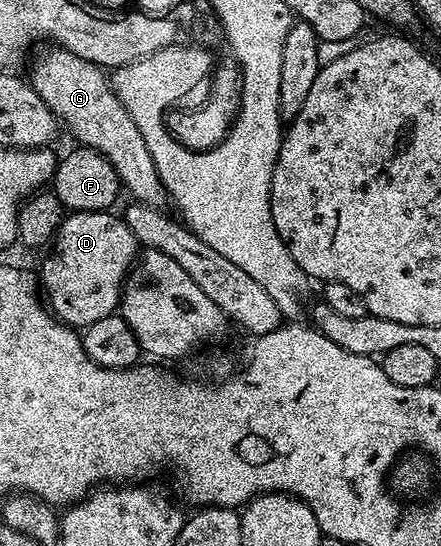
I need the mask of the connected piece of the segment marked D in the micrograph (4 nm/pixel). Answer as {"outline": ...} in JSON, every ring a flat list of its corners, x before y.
{"outline":[[114,211,64,215,53,247,43,260,43,280,41,276,41,288,55,319,76,330,86,330,90,324,99,324,101,318,112,315,120,307,127,273,140,248,133,230]]}

